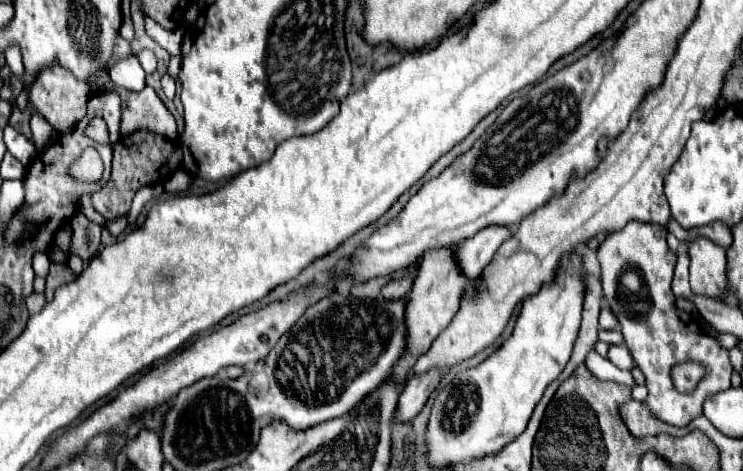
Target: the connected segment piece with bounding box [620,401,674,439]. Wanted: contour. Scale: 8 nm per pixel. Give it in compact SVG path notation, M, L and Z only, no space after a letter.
M630 401L620 405L620 415L626 421L630 433L634 437L646 437L646 435L658 435L658 433L672 433L674 427L656 421L652 413L648 413L648 407L644 401Z

